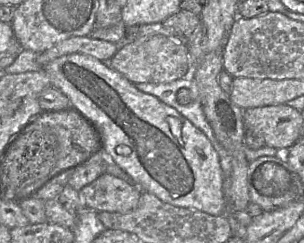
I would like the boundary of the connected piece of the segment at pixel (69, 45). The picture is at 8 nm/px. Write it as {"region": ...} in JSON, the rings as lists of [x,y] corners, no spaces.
{"region":[[[73,37],[63,40],[54,47],[37,56],[37,64],[41,69],[54,59],[67,54],[85,54],[108,64],[115,55],[118,46],[115,43],[92,37]]]}

